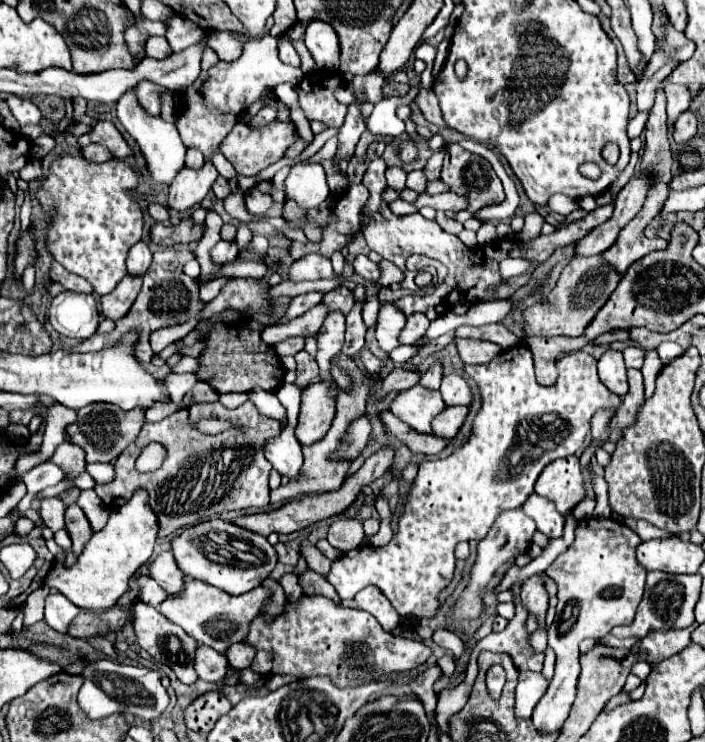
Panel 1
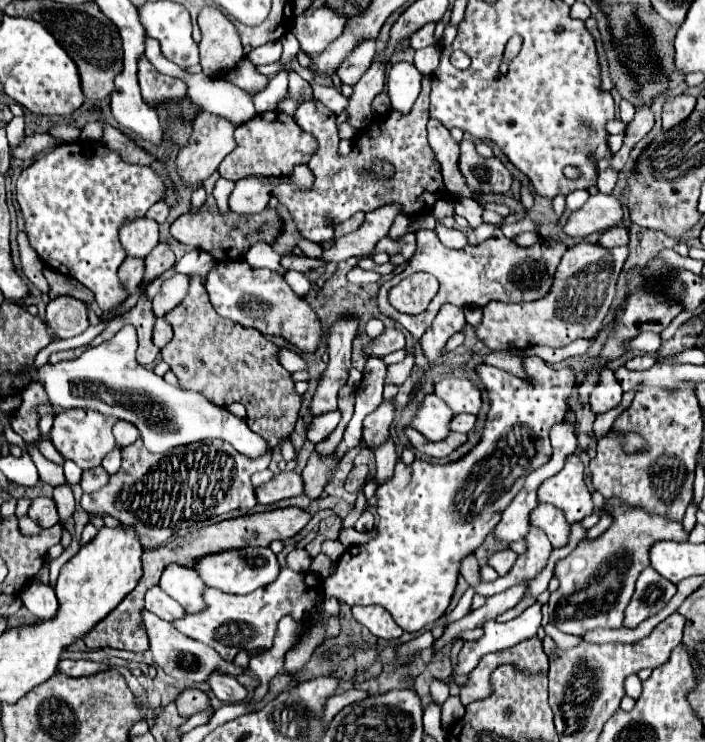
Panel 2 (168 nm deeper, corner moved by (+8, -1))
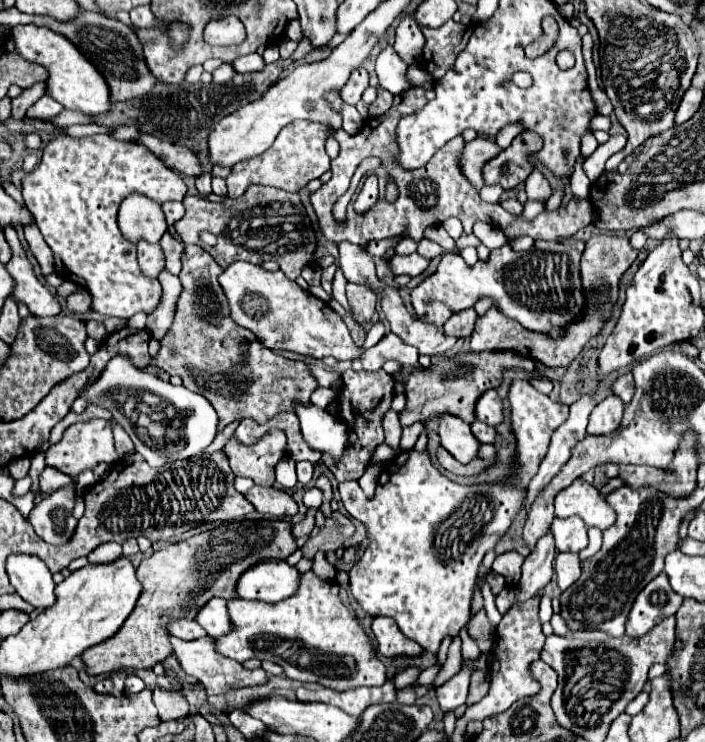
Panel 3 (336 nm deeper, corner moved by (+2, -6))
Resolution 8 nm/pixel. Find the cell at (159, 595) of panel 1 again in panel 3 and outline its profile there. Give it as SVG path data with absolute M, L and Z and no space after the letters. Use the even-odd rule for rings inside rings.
M178 620L170 624L170 634L180 640L198 640L206 636L206 630L196 620Z

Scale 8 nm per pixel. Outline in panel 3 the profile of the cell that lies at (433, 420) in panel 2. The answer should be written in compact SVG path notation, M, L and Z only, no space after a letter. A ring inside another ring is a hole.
M442 416L438 434L440 434L442 446L460 464L470 464L474 458L478 458L480 442L474 438L474 434L472 434L470 426L466 426L466 422L462 422L454 416Z

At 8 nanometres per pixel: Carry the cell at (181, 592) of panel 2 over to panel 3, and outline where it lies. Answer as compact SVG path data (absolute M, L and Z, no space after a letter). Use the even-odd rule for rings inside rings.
M212 598L200 612L198 612L198 624L210 634L210 636L222 636L232 632L232 622L228 616L226 600Z

